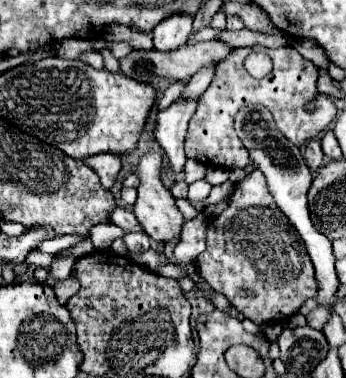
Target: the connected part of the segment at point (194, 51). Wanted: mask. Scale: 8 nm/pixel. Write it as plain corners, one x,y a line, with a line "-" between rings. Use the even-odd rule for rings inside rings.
212,39
212,41
204,41
204,43
182,45
180,49
170,51
170,53
162,53
162,51
156,51
156,49
152,49
152,51
132,51
130,55
126,55
126,57
120,59
120,67
122,67
124,75
128,75
128,77
132,77
136,81
142,81
142,83
148,83
150,75
168,77
168,79
174,79
174,81
186,81
192,75
196,75
202,67
214,67
214,65
218,65
230,53
232,53
230,45
226,45
224,41

